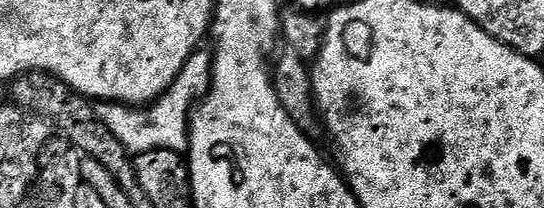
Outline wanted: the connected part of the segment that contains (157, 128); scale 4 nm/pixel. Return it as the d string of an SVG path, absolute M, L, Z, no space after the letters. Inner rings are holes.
M202 46L183 66L174 84L155 102L143 107L125 103L102 102L95 105L100 122L113 132L124 148L132 155L152 150L172 150L185 153L190 145L190 121L197 100L203 99L212 82L211 47Z

